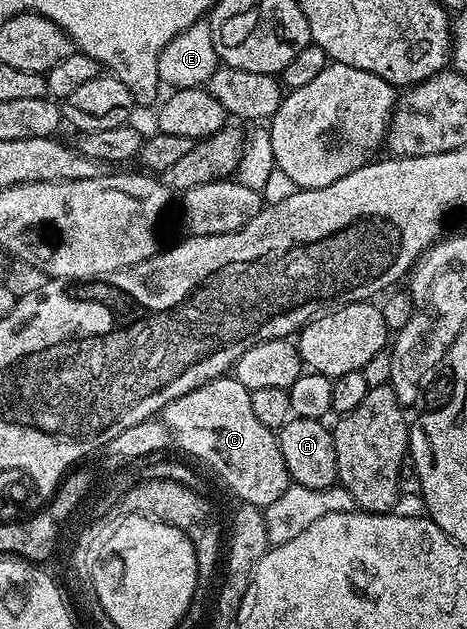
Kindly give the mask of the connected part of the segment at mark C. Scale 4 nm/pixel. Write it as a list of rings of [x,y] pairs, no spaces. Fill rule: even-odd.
[[[225,375],[208,381],[194,391],[186,391],[178,399],[174,399],[163,409],[162,419],[172,432],[173,442],[181,445],[192,457],[197,457],[204,465],[209,465],[222,480],[228,484],[228,489],[245,505],[266,507],[282,495],[290,484],[286,459],[282,459],[280,442],[277,434],[270,427],[265,427],[254,416],[254,407],[250,403],[250,391],[238,383],[235,376]]]

